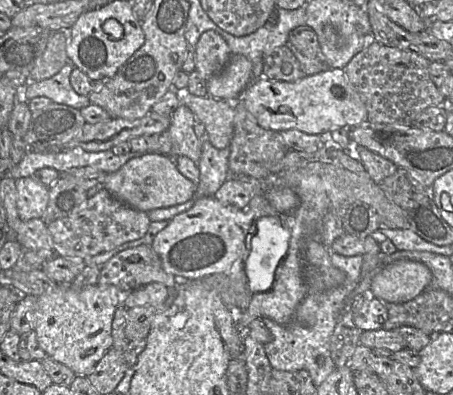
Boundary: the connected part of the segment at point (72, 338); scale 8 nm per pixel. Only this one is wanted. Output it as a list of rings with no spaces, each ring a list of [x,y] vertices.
[[[58,284],[38,296],[32,313],[32,330],[48,357],[64,364],[77,376],[88,376],[113,345],[112,322],[124,293],[113,285],[93,285],[74,290]]]

